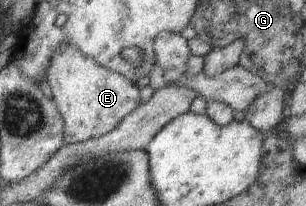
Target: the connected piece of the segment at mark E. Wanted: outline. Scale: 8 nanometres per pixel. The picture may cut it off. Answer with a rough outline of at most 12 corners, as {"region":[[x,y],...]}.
{"region":[[74,45],[46,75],[64,145],[113,131],[142,102],[136,84]]}

